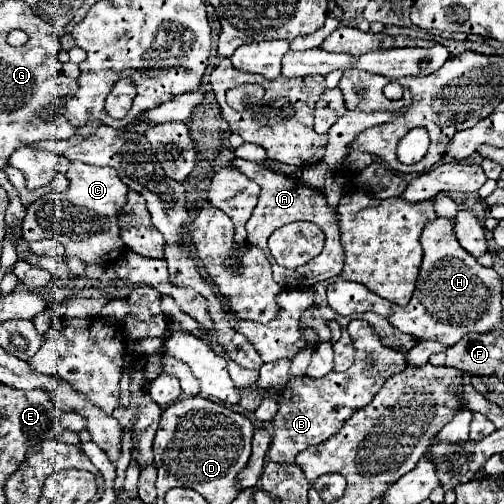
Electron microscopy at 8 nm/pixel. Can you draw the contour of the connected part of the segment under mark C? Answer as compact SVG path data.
M70 163L66 173L70 185L64 193L40 197L26 209L22 237L32 243L38 239L58 239L66 247L68 257L78 257L84 263L110 265L124 253L116 213L124 207L128 187L120 181L114 167L96 167L86 163Z

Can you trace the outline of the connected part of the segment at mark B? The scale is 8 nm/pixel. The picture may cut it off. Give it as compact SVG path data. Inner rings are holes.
M360 319L350 321L348 325L350 337L354 337L354 349L356 349L356 359L352 367L344 373L330 371L322 379L292 379L284 389L278 393L264 393L256 391L256 385L250 387L250 391L258 393L260 397L272 397L278 401L280 409L272 421L274 429L274 439L270 447L270 459L276 463L292 463L296 455L312 445L320 445L332 435L340 431L340 427L352 417L354 411L366 407L374 395L380 391L384 381L396 373L402 373L408 367L406 355L400 351L394 351L390 347L384 347L376 335L376 331ZM370 355L374 359L374 367L366 369L364 367L364 357Z

